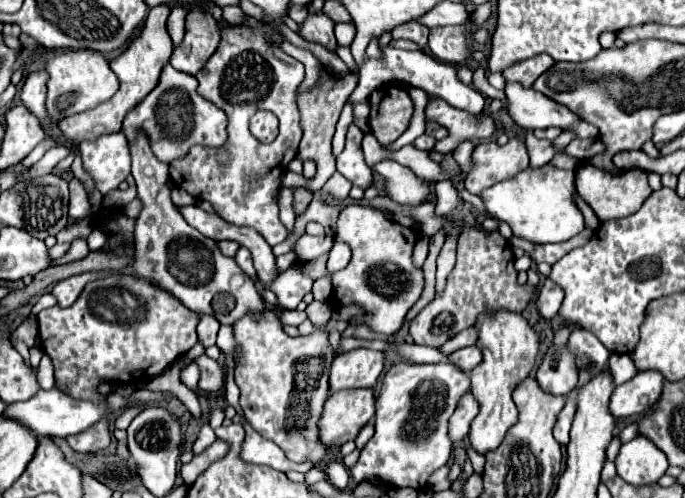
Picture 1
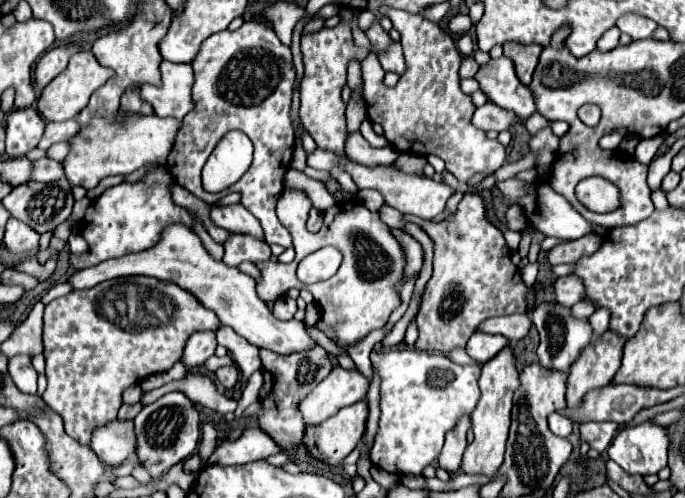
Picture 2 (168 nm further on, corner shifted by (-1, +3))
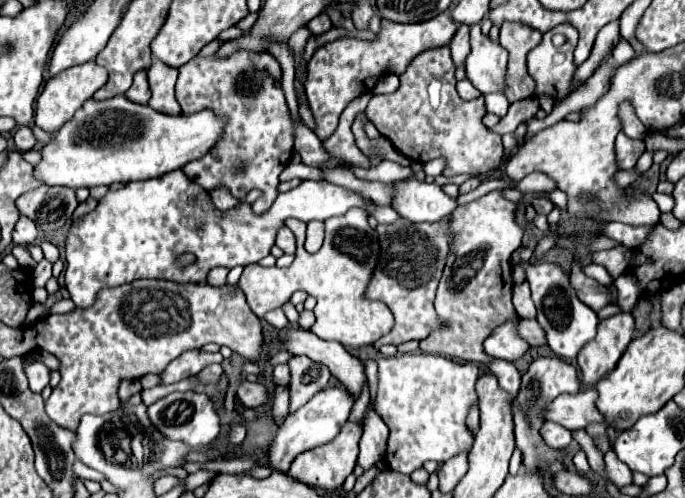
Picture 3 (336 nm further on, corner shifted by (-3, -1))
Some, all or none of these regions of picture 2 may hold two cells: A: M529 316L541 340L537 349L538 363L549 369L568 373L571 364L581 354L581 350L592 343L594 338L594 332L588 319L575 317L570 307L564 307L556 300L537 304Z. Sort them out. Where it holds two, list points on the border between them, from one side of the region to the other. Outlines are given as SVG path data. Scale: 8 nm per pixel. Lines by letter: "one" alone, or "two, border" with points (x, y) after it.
A: one

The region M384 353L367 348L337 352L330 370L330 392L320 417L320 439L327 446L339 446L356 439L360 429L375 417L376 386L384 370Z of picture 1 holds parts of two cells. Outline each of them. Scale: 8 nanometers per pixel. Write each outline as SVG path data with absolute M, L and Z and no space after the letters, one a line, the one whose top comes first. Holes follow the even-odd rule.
M367 348L337 352L330 370L330 392L376 388L384 370L384 353Z
M358 388L341 390L328 397L324 403L324 411L320 417L320 439L327 446L339 446L356 439L360 429L375 417L376 410L376 388Z

